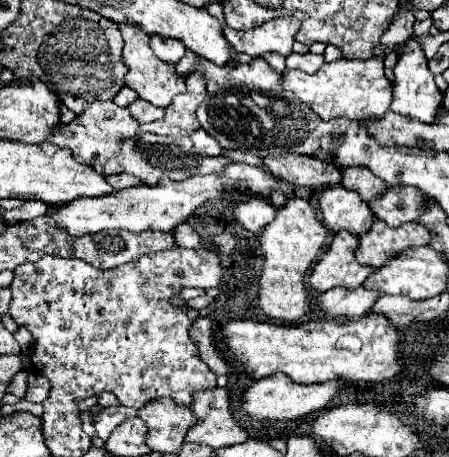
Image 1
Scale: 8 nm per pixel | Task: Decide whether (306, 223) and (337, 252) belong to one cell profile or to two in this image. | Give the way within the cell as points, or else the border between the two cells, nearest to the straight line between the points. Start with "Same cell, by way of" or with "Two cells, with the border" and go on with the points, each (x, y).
Two cells, with the border (315, 294), (307, 286), (306, 278), (309, 270), (311, 270), (311, 266), (322, 257), (323, 248), (329, 243), (331, 235)

